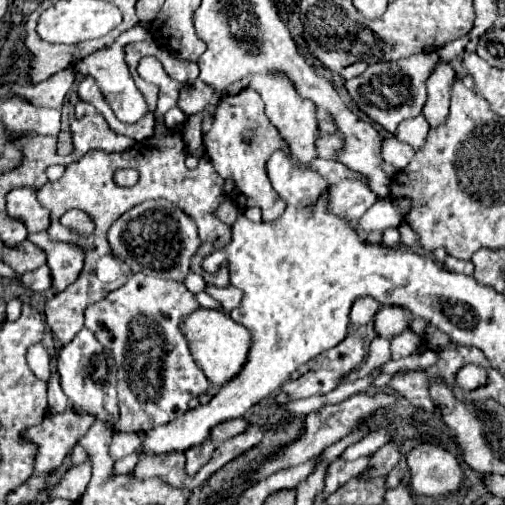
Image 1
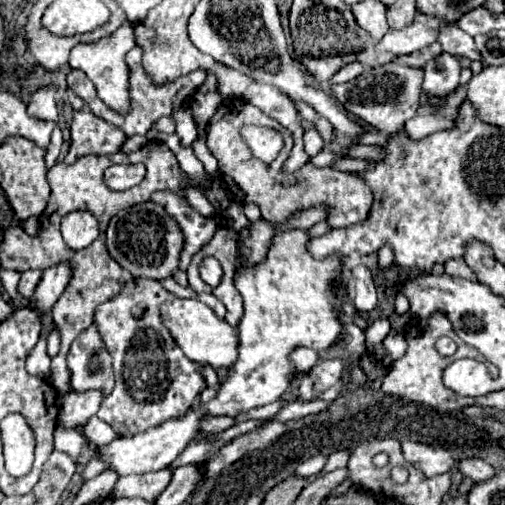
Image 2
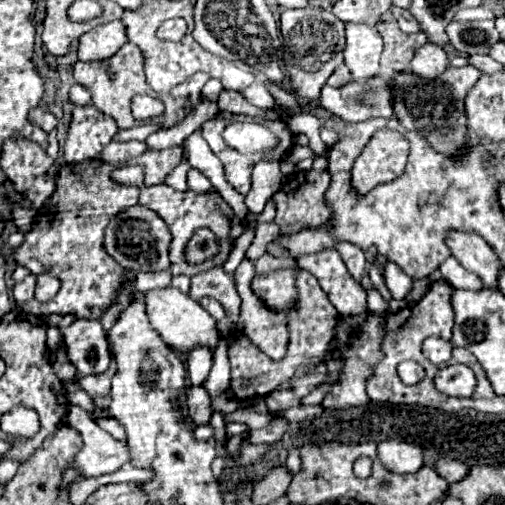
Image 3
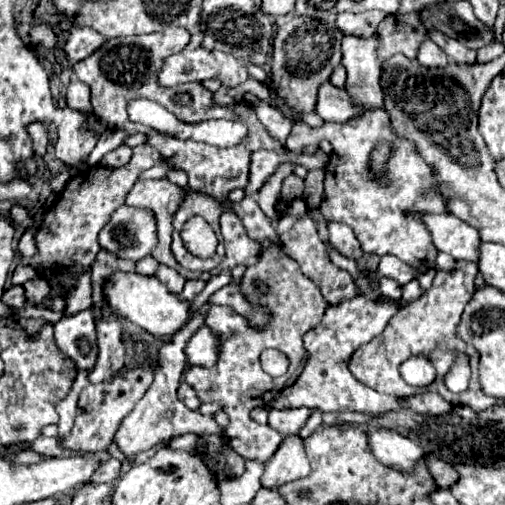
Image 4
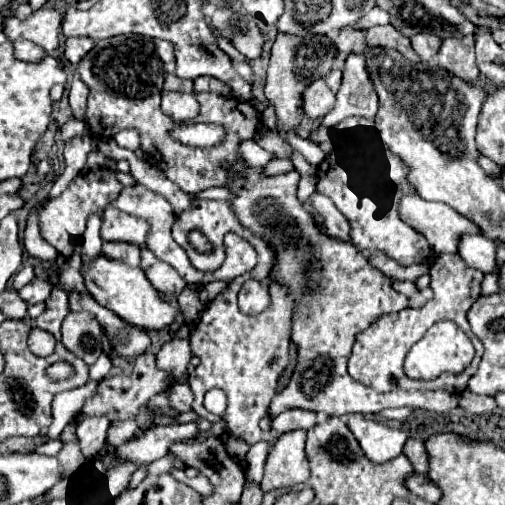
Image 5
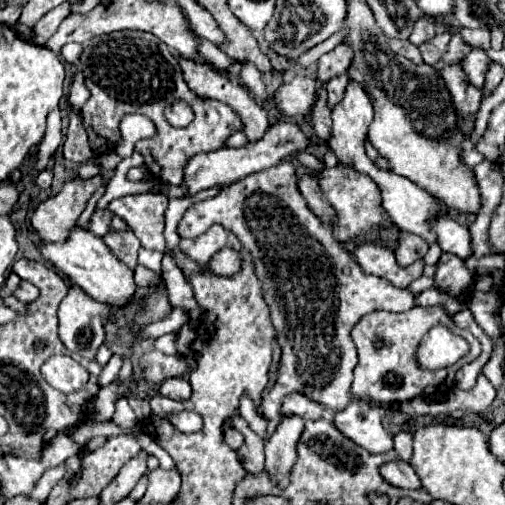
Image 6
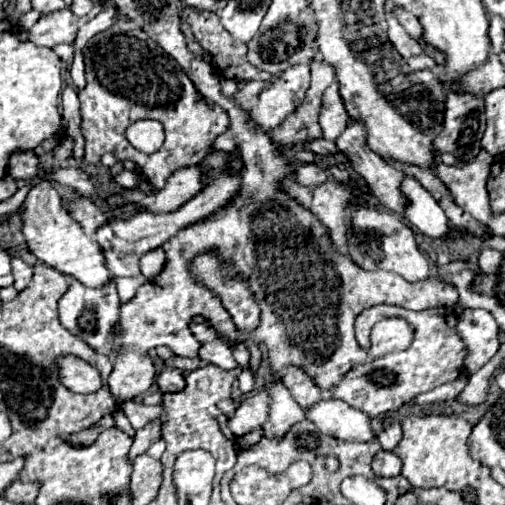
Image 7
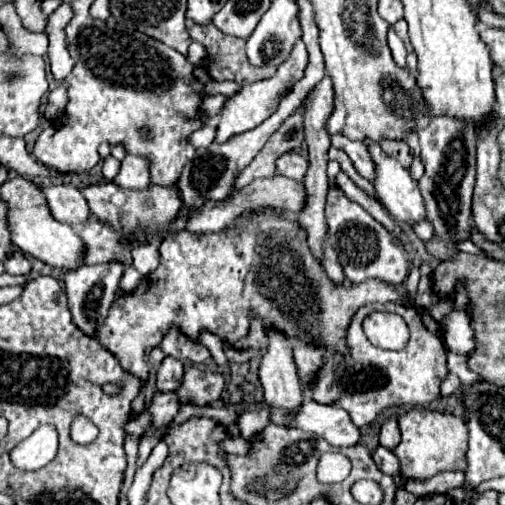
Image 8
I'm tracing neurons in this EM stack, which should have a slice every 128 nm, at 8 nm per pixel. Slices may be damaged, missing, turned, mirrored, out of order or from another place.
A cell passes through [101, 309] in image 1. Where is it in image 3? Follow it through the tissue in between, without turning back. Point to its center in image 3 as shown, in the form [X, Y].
[191, 503]

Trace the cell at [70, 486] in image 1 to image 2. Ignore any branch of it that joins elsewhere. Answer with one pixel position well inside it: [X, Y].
[99, 432]

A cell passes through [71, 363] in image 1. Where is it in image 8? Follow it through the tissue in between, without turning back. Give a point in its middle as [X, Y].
[90, 290]

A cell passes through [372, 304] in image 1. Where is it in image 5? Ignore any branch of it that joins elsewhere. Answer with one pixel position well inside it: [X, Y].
[336, 226]

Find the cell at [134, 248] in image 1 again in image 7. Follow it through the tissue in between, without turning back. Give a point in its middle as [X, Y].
[83, 210]

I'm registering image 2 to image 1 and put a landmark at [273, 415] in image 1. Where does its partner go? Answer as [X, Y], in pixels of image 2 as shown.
[277, 415]

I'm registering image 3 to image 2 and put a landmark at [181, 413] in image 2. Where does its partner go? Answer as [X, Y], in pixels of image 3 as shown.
[178, 413]

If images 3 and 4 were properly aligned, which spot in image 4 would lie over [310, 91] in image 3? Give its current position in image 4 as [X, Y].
[313, 90]

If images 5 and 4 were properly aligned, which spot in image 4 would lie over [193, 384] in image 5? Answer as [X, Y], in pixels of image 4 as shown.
[190, 380]

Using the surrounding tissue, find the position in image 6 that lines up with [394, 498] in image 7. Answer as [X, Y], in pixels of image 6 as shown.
[398, 501]

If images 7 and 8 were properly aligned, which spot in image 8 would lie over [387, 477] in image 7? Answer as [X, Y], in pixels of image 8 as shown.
[395, 481]

